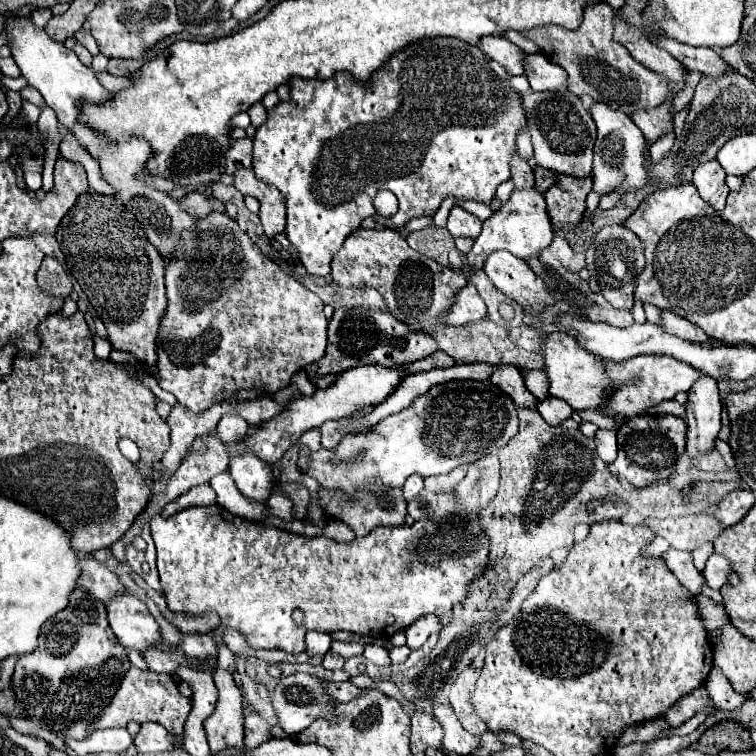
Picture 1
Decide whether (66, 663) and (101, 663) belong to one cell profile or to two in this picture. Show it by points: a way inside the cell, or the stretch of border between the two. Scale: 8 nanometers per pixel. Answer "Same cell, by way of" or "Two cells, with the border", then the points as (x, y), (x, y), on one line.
Same cell, by way of (84, 661)

